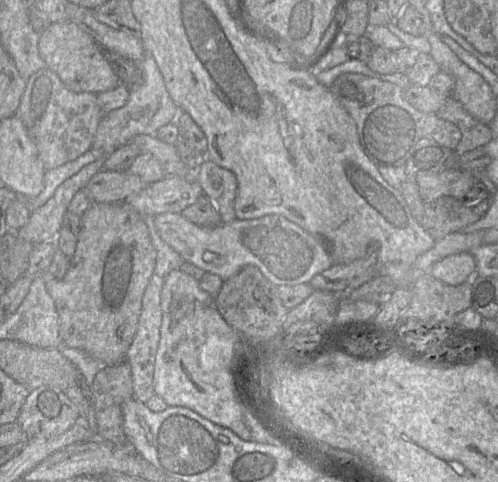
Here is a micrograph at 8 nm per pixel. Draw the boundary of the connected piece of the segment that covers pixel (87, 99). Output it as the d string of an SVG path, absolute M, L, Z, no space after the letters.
M48 67L32 74L26 81L16 115L35 144L45 171L77 159L90 149L103 113L96 102L97 94L76 93L68 89Z

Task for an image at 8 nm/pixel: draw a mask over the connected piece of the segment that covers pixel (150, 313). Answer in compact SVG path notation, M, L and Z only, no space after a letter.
M156 274L151 276L142 298L142 307L137 331L125 357L125 362L131 369L134 398L144 404L155 395L153 377L162 322L161 291L163 284L164 278Z

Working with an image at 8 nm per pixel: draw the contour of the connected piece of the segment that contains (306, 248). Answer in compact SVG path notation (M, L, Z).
M161 213L154 218L160 238L177 252L183 261L189 262L205 272L218 275L225 281L247 265L255 266L273 285L297 285L309 283L311 279L334 263L324 247L300 226L286 218L270 214L256 219L234 219L215 227L197 226L186 220L180 213Z

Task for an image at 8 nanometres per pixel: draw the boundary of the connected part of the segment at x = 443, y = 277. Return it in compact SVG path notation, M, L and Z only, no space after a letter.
M471 253L449 255L436 262L429 271L436 279L452 286L470 281L475 272L476 263Z

